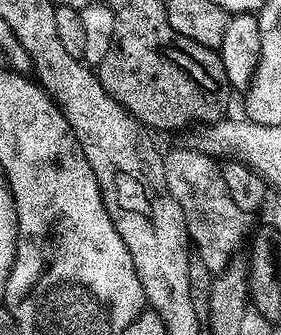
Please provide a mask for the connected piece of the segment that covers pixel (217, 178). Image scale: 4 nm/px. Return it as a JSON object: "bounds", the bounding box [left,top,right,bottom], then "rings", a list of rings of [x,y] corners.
{"bounds":[162,147,248,271],"rings":[[[175,147],[170,154],[167,152],[162,162],[170,193],[184,211],[186,230],[190,233],[193,252],[200,259],[204,259],[204,264],[211,271],[227,269],[235,260],[234,252],[241,245],[243,248],[248,217],[228,196],[221,164],[199,149],[181,147]]]}

